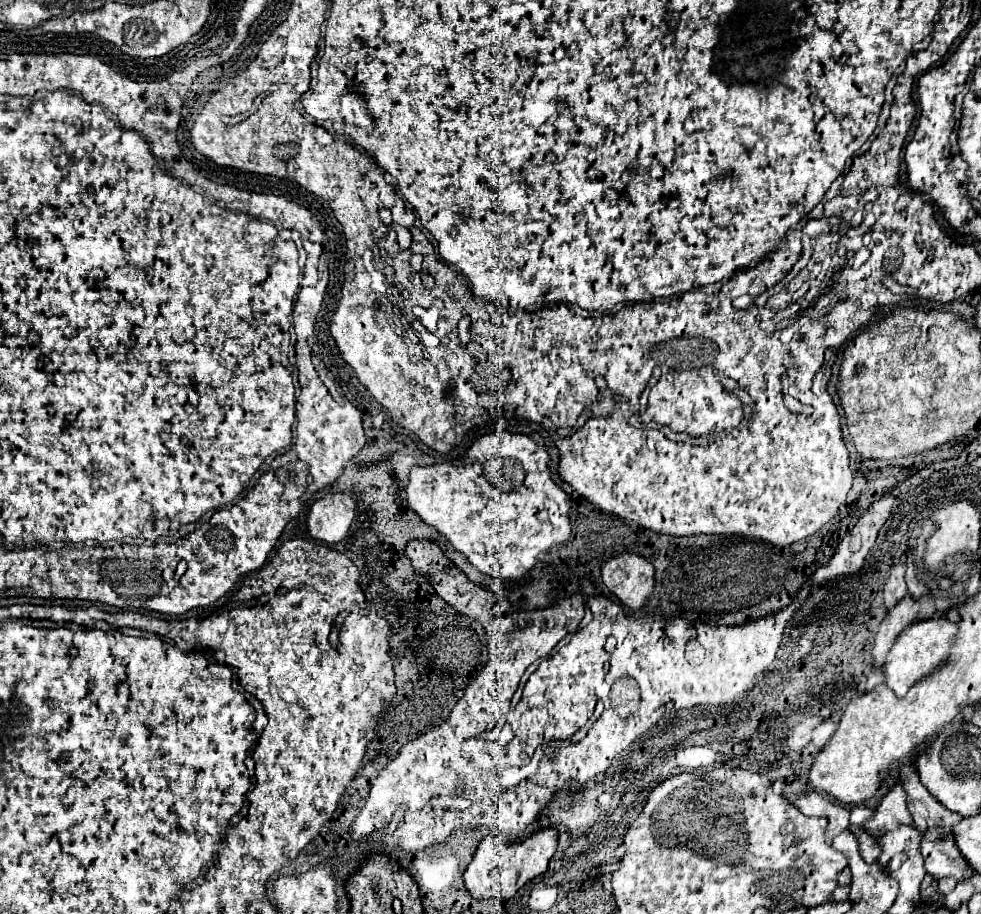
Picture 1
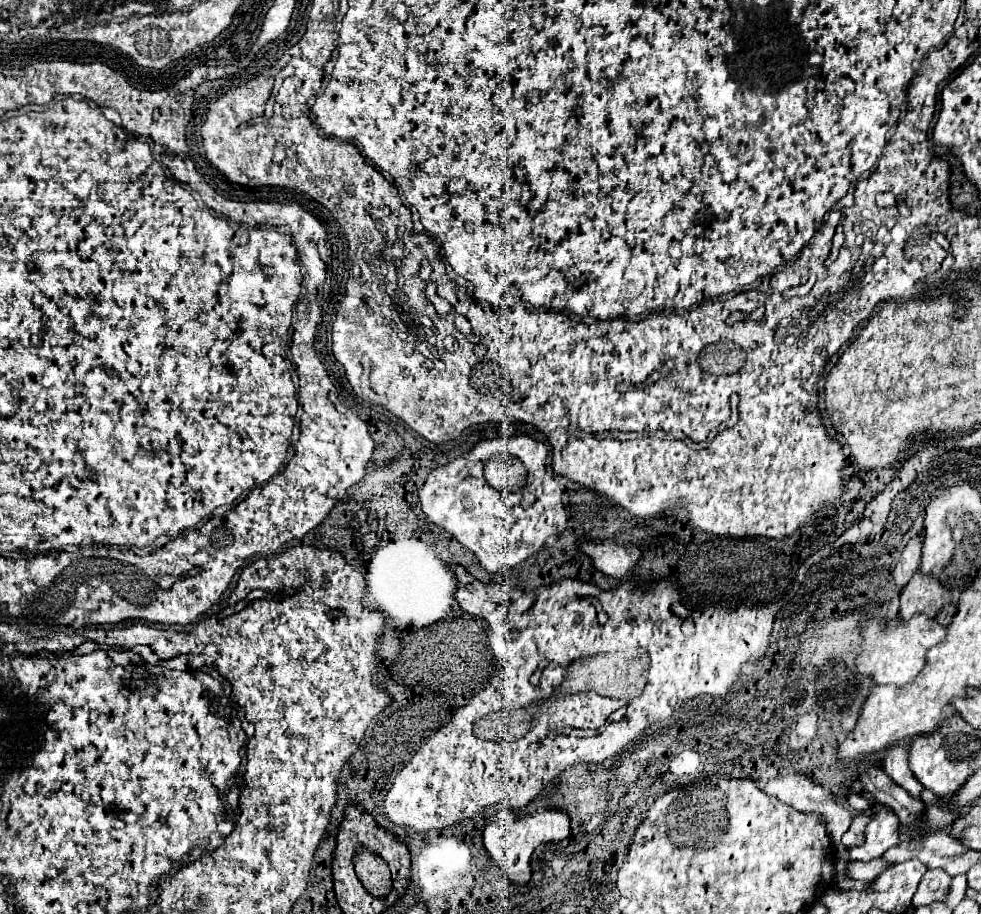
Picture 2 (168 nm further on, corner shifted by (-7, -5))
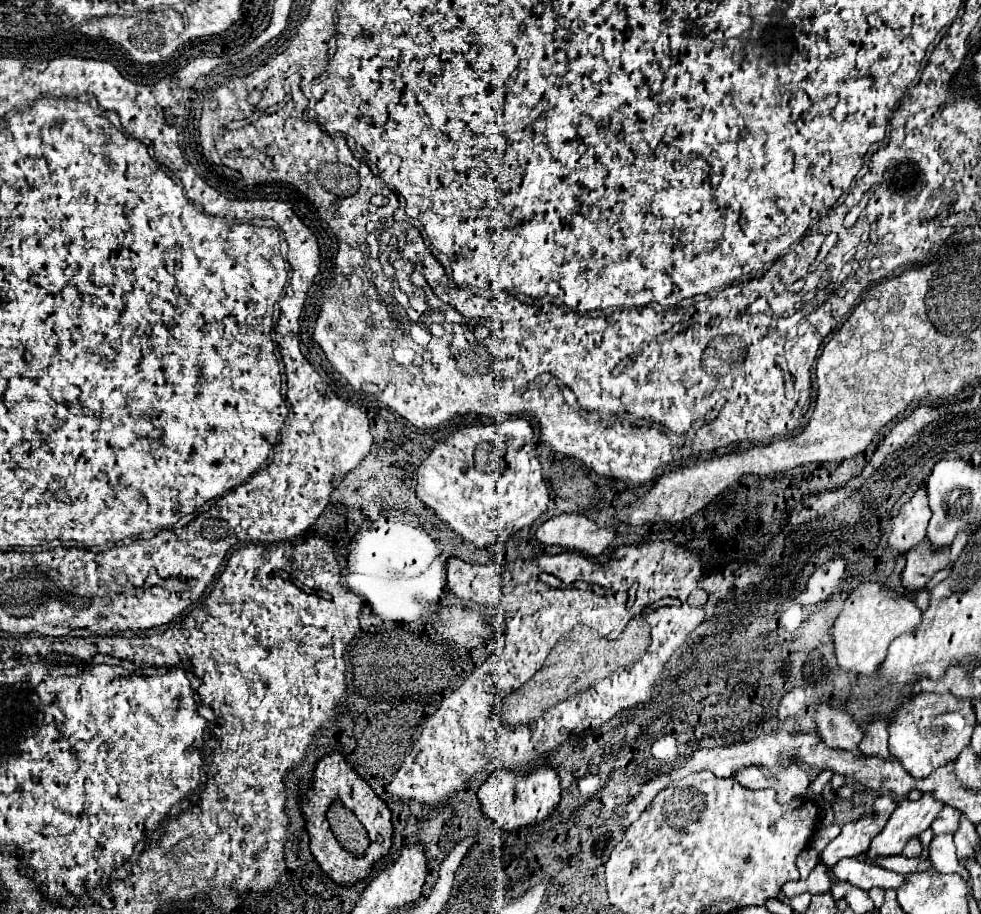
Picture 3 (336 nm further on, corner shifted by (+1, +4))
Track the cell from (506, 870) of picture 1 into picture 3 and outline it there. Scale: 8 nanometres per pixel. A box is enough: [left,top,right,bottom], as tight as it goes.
[477,765,559,831]

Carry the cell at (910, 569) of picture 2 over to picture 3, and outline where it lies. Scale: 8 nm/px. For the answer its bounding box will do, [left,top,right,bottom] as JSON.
[889,487,931,553]

